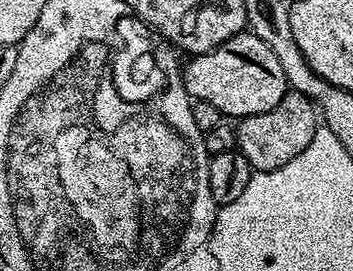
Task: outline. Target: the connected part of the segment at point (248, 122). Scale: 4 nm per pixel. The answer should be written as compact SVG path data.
M288 90L281 98L281 102L277 102L277 106L273 106L273 110L244 116L234 125L235 146L237 151L250 162L254 171L277 170L281 166L285 166L285 162L293 162L293 158L297 158L297 154L301 154L301 150L305 150L305 146L309 146L309 142L313 142L313 134L320 124L321 120L317 115L317 109L309 97L302 96L300 92Z

